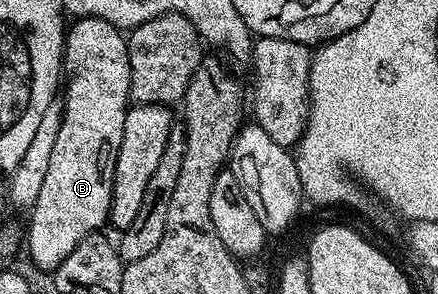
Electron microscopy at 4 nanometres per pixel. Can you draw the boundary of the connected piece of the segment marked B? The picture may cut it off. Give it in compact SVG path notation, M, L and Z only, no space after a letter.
M81 16L67 29L64 37L63 75L66 87L62 92L62 126L58 126L58 138L50 153L50 167L42 181L42 190L32 203L26 232L26 256L40 268L54 270L64 261L66 254L92 232L99 232L109 223L112 205L112 179L114 162L122 146L122 130L126 126L126 114L130 107L130 58L128 41L121 29L110 22L93 16Z

